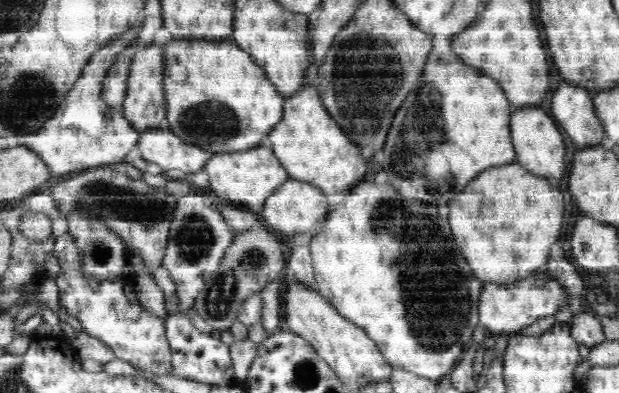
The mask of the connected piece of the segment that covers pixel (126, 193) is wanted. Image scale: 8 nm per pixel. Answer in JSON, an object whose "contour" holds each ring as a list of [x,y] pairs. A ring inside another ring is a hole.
{"contour":[[[109,164],[77,170],[63,175],[61,177],[61,179],[65,179],[63,183],[57,183],[53,189],[48,189],[57,201],[57,208],[64,213],[68,221],[68,231],[58,235],[54,243],[54,256],[59,260],[61,272],[81,270],[88,277],[98,281],[118,280],[123,277],[123,269],[128,264],[128,247],[134,247],[139,251],[145,269],[155,270],[162,265],[169,239],[169,227],[171,227],[173,215],[176,213],[177,199],[173,195],[161,191],[166,186],[151,187],[148,185],[142,180],[141,170],[132,164],[127,164],[126,173],[127,175],[119,175],[109,167]],[[103,195],[107,195],[107,201],[111,201],[111,205],[107,205],[107,209],[105,209],[107,225],[99,217],[87,215],[84,210],[85,203],[87,203],[87,209],[95,209],[95,213],[97,213],[97,207],[101,207]]]}

